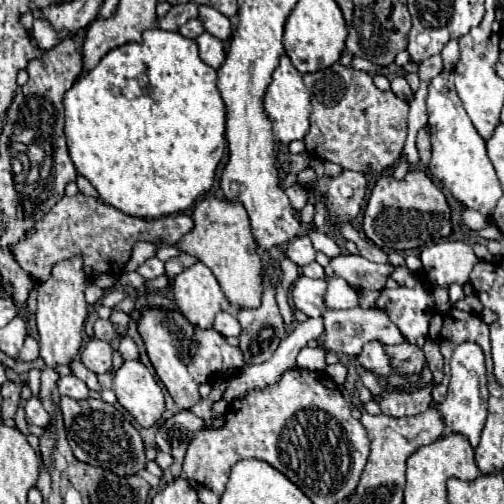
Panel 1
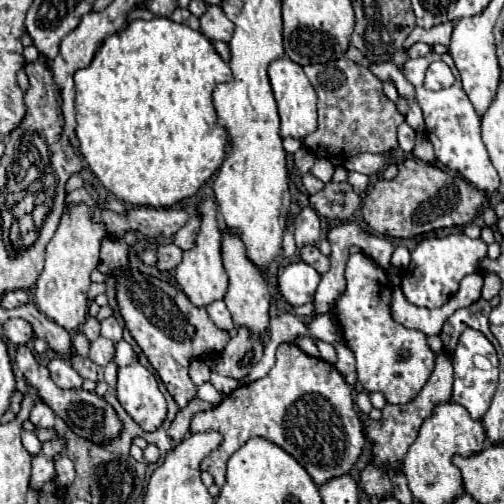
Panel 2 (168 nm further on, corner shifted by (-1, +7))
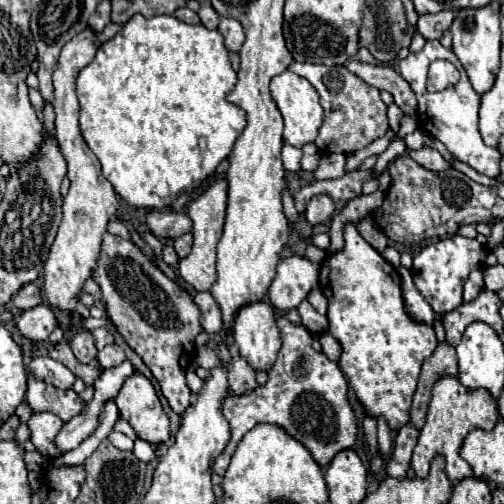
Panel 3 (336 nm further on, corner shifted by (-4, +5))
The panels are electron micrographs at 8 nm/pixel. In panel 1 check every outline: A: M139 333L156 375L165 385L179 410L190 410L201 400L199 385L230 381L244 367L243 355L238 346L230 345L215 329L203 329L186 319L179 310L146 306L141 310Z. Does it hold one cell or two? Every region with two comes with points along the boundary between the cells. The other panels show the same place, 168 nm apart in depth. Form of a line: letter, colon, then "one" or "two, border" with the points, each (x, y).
A: one

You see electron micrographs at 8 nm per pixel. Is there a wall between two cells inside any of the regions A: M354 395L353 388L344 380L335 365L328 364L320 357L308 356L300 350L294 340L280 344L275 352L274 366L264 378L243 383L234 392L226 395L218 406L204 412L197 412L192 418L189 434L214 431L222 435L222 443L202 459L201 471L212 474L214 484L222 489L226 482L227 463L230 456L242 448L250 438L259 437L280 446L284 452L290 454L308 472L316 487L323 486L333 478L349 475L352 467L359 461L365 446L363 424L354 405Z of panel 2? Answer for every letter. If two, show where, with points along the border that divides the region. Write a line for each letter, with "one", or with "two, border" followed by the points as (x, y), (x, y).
A: one

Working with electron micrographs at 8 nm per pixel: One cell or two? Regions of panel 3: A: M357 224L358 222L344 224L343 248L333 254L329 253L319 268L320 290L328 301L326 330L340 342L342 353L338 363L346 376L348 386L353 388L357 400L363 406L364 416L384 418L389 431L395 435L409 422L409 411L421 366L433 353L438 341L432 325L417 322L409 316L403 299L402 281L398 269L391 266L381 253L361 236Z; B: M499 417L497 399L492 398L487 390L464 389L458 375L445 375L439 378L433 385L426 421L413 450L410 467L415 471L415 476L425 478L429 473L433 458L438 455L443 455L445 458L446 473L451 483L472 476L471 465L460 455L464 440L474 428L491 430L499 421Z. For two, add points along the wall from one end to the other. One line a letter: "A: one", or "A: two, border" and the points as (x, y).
A: one
B: one

